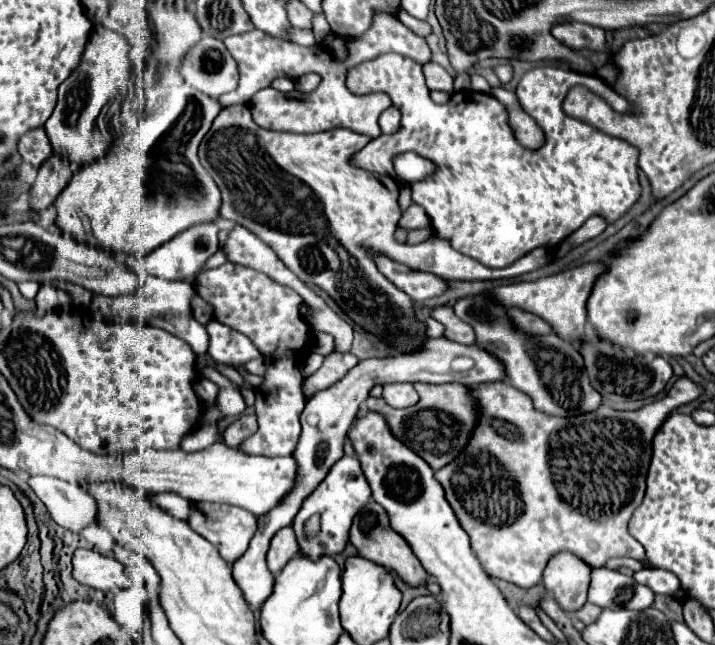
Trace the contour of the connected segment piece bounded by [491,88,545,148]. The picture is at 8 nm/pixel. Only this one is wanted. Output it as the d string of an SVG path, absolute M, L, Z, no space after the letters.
M495 88L491 90L491 96L497 98L505 110L507 110L507 122L513 130L515 140L525 146L525 148L541 148L541 144L545 142L545 136L541 132L541 128L535 124L535 120L519 106L515 92L509 92L505 88Z

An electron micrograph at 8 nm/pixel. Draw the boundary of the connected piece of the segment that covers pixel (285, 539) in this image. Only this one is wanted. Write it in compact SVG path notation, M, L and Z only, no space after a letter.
M291 526L279 530L273 540L271 540L271 548L267 552L267 568L269 572L277 574L293 556L297 556L299 552L299 544L295 540L295 532Z

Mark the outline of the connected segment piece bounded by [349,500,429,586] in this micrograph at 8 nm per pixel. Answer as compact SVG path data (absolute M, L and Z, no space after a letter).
M369 500L369 504L365 504L357 512L357 516L355 516L353 524L351 524L351 530L349 530L349 542L357 548L359 556L363 556L363 558L367 558L367 560L371 560L375 564L381 564L387 570L393 570L401 580L405 580L411 586L419 586L429 578L427 572L423 570L423 566L419 564L417 556L411 552L411 546L399 534L395 534L391 530L385 510L375 500Z

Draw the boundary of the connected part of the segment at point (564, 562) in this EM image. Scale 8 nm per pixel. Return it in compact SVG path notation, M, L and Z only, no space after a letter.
M557 552L547 562L543 572L545 590L567 610L579 610L587 602L591 566L571 552Z

